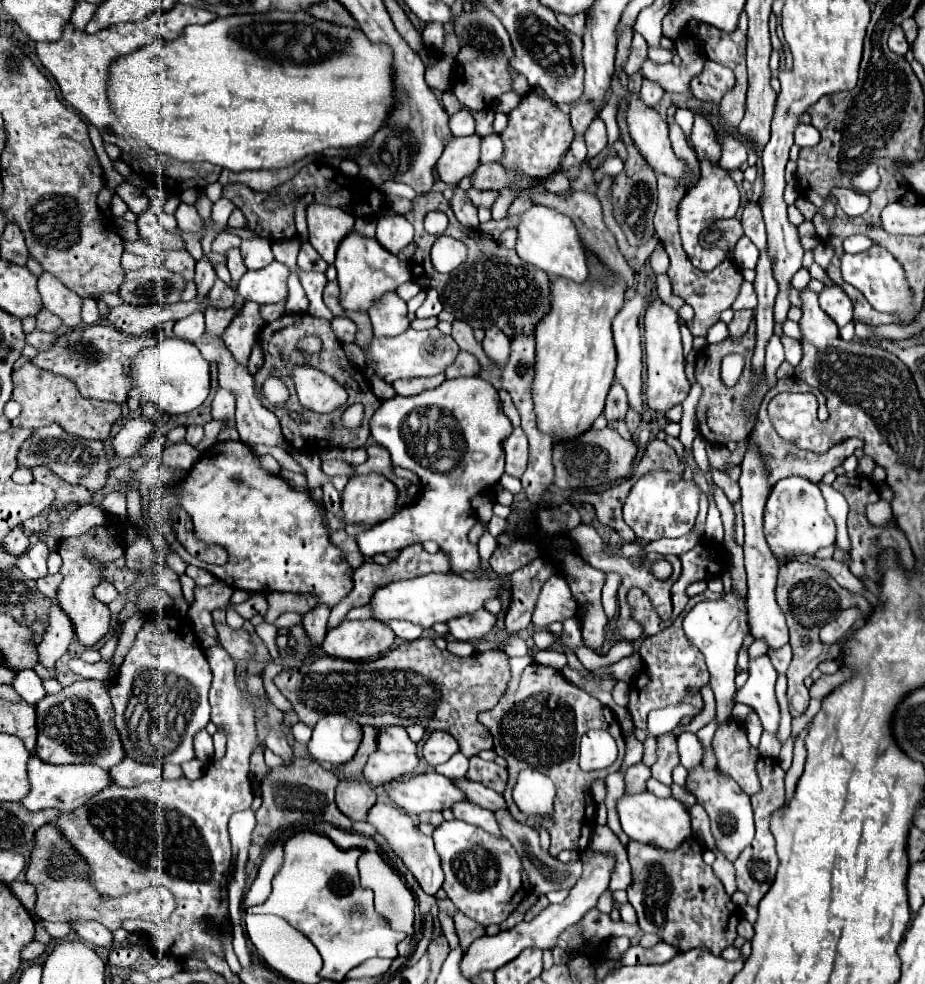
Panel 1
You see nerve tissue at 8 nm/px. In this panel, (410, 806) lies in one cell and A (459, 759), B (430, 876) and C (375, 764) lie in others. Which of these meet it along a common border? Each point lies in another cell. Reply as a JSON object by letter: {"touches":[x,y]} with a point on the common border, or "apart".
{"A":{"touches":[443,774]},"B":{"touches":[400,808]},"C":{"touches":[396,778]}}

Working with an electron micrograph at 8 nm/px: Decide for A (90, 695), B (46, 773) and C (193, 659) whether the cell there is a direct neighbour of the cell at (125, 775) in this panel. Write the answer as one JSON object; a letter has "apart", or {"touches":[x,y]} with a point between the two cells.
{"A":{"touches":[117,763]},"B":{"touches":[108,777]},"C":{"touches":[142,762]}}

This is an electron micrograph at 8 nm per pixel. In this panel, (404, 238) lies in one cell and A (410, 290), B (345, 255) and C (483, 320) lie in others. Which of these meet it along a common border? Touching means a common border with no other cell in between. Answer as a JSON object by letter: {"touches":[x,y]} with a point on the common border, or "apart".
{"A":"apart","B":{"touches":[383,246]},"C":{"touches":[412,225]}}

